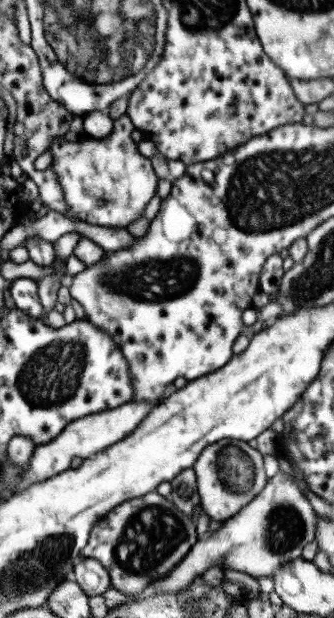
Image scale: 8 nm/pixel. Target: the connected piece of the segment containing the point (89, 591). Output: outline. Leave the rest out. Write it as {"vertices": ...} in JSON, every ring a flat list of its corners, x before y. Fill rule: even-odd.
{"vertices":[[82,557,82,561,75,563,73,572,74,581,87,596,102,595,105,589,110,586,108,573,94,559]]}

